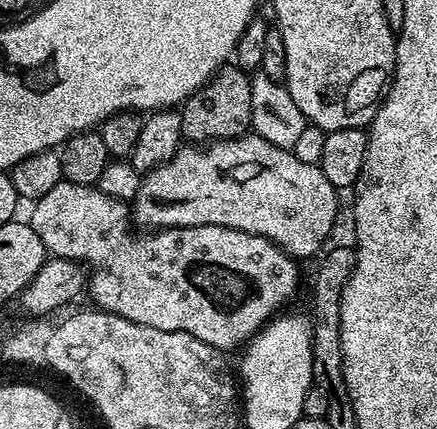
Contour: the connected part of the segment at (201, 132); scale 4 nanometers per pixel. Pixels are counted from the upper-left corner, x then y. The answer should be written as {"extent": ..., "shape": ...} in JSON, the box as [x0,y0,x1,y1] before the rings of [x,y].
{"extent":[181,65,251,145],"shape":[[[237,65],[220,67],[204,87],[194,91],[181,104],[181,114],[184,136],[195,145],[248,134],[251,126],[251,75]]]}

